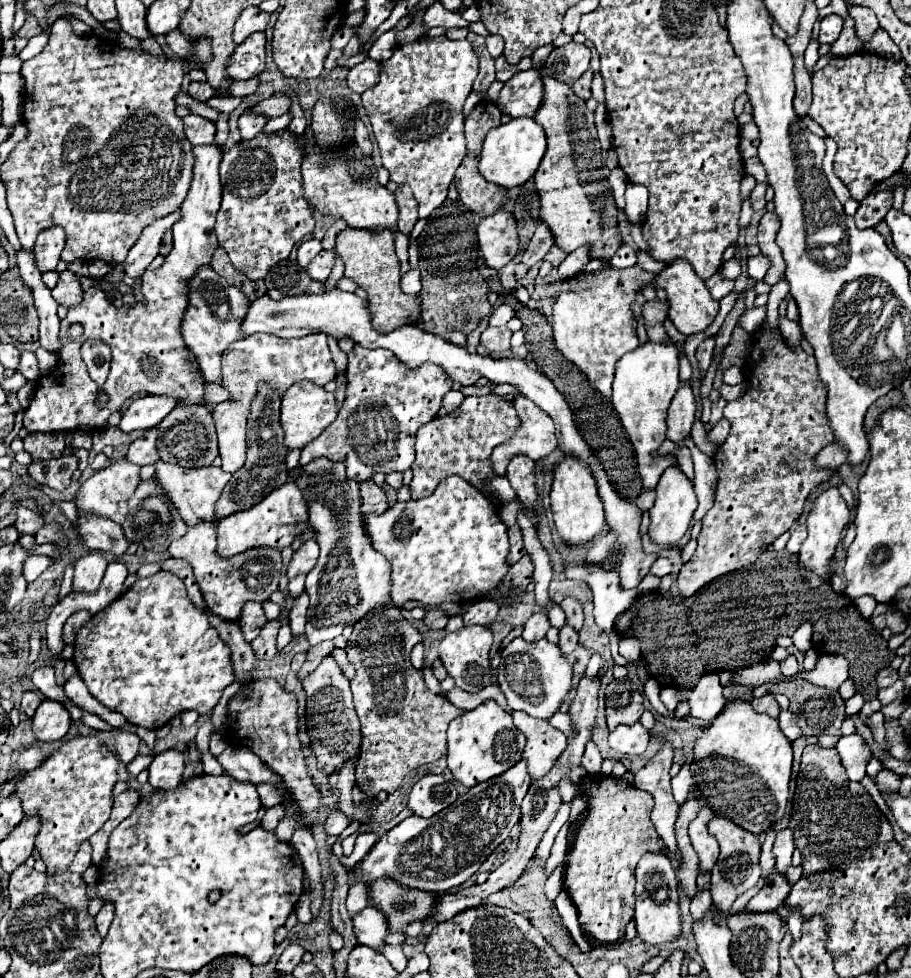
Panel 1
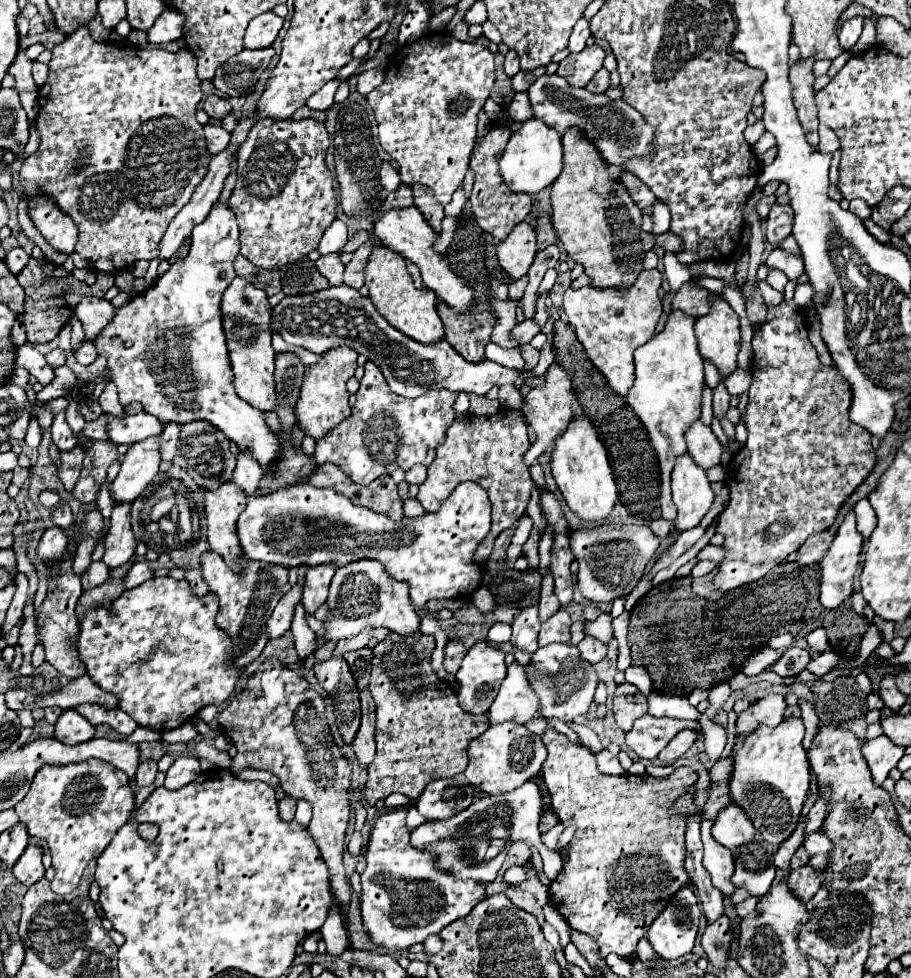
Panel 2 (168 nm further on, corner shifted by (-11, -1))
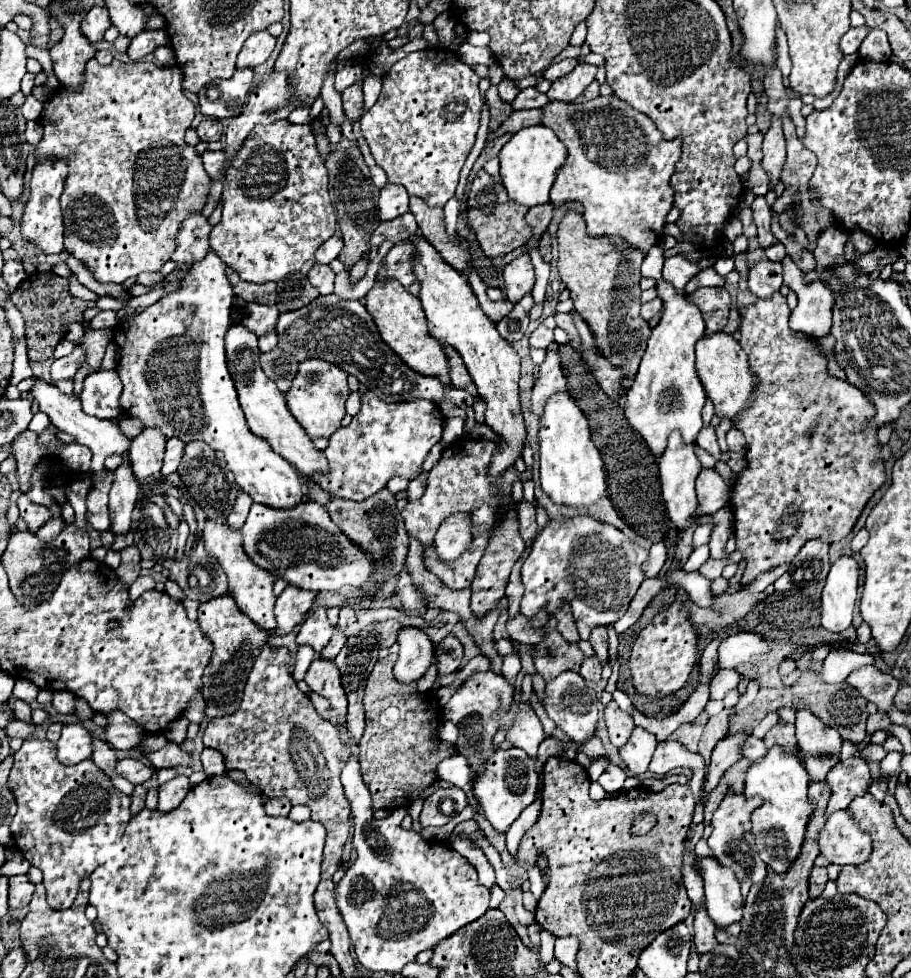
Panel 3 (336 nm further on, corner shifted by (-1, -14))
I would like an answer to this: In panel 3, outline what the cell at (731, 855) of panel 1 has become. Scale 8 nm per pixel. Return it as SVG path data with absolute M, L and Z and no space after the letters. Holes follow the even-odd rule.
M728 790L728 794L724 796L724 800L720 802L720 806L716 808L714 816L712 816L712 834L708 838L708 846L714 850L716 860L722 866L728 866L736 872L738 880L746 880L746 878L754 878L754 870L756 868L764 868L764 878L766 878L766 864L758 858L758 850L754 846L754 836L752 836L752 826L750 826L750 814L762 806L762 798L754 796L754 798L746 798L744 794L734 794L734 790Z

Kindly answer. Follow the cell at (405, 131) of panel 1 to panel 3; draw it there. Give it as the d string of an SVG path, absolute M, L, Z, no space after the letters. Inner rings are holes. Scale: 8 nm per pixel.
M448 48L412 52L384 74L382 94L360 118L360 130L376 164L386 172L390 184L402 184L410 196L420 196L430 206L444 206L454 196L460 170L474 146L484 106L478 84L480 76Z

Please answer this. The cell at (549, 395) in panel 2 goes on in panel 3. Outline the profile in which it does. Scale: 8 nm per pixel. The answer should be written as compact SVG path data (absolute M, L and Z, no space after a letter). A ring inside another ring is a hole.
M552 344L548 348L546 360L540 366L538 380L536 380L536 386L532 390L532 412L542 416L546 400L558 390L566 390L566 376L562 374L558 344Z

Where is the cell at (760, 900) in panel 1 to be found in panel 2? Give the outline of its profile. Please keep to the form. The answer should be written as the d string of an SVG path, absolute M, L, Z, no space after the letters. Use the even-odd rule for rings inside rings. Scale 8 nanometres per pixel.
M804 865L794 869L788 879L786 879L788 887L792 889L792 893L796 893L796 897L800 897L800 901L808 903L812 899L812 895L820 889L822 885L822 875L820 871L814 871L812 867Z

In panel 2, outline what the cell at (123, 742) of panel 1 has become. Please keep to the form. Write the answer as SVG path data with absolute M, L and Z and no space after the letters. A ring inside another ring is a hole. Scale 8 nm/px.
M146 759L138 765L138 771L136 771L136 783L142 787L142 785L150 785L156 777L158 769L156 769L156 761L154 759Z

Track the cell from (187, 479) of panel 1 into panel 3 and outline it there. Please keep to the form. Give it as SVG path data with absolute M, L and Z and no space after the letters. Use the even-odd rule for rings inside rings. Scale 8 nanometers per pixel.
M206 520L204 540L206 540L206 550L220 560L220 566L228 576L228 588L230 588L232 598L236 600L236 606L244 614L248 614L262 630L274 630L276 594L272 588L274 588L276 578L272 574L266 574L266 570L262 570L260 566L254 566L254 562L250 562L250 558L246 558L246 552L242 550L242 534L230 530L228 524L224 524L224 522Z

